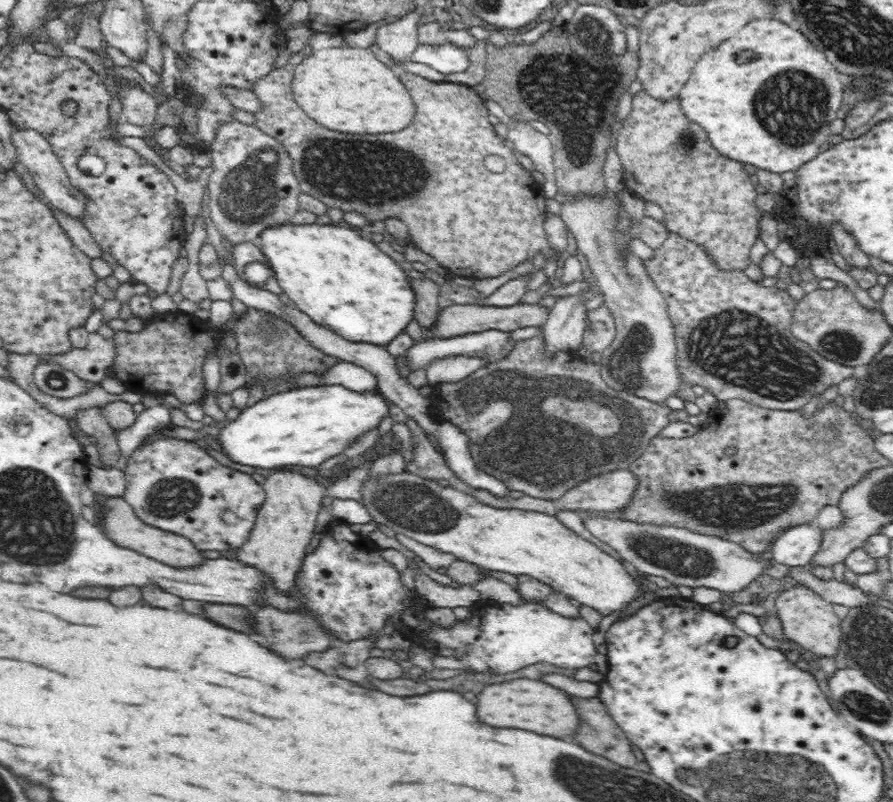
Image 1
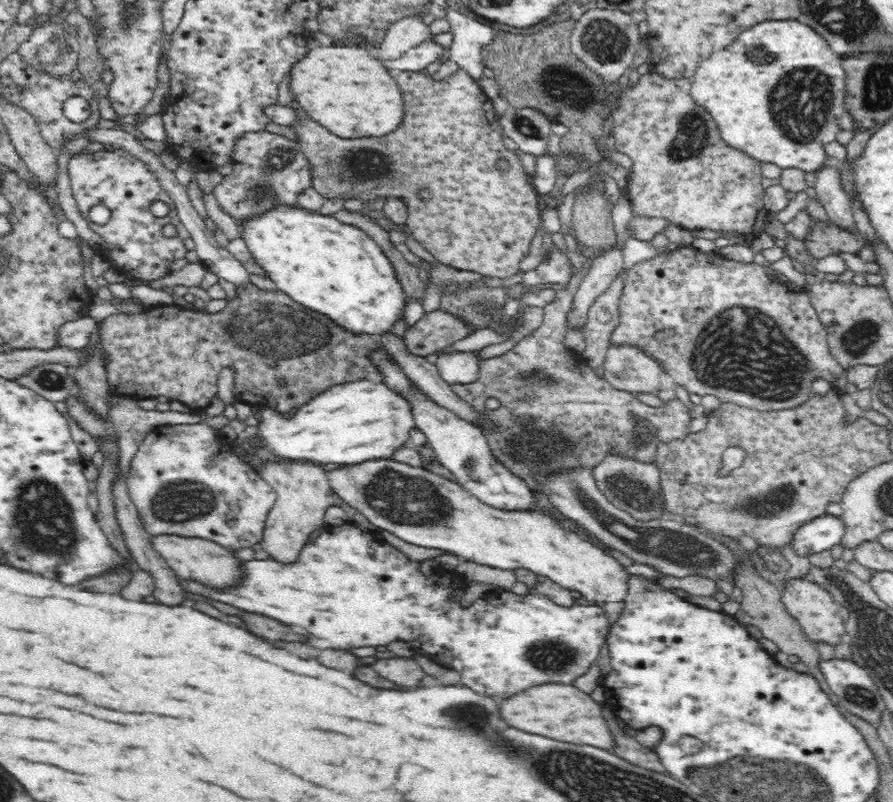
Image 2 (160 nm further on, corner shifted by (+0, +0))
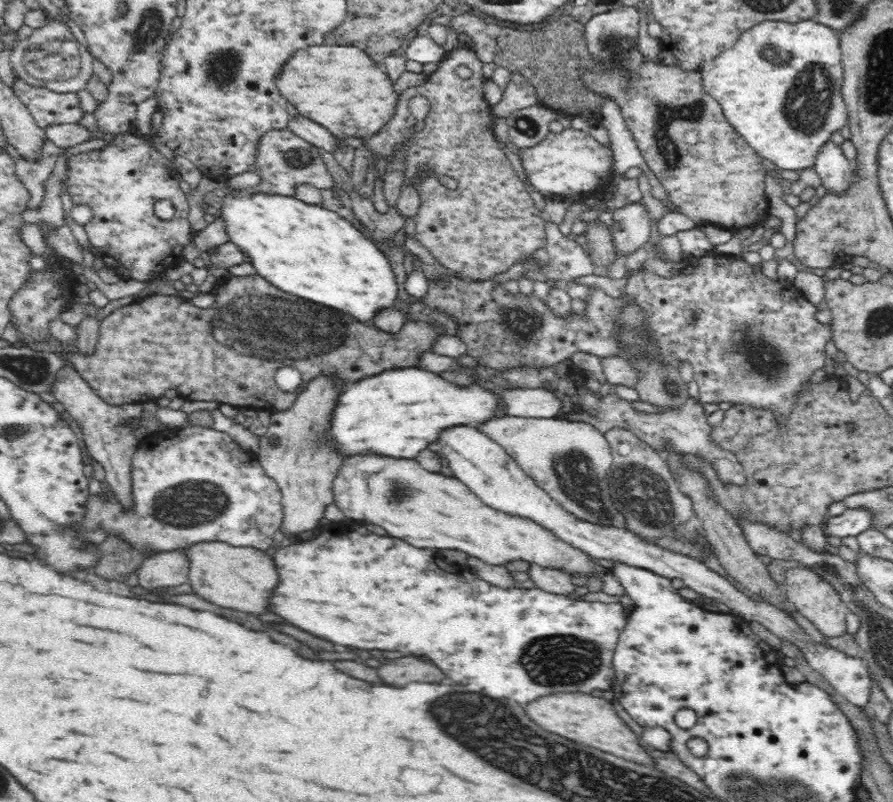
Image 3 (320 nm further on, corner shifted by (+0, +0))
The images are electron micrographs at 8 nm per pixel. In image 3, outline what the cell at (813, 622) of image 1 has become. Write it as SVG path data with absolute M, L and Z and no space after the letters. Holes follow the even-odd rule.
M807 566L791 567L785 572L783 585L796 611L812 622L824 637L838 637L847 632L846 615L849 609L846 603L841 599L840 593L817 572Z

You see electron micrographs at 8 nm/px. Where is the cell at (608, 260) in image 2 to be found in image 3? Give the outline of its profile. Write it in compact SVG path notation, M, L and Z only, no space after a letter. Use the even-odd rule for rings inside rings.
M642 202L612 210L612 232L615 250L630 255L650 238L648 209Z

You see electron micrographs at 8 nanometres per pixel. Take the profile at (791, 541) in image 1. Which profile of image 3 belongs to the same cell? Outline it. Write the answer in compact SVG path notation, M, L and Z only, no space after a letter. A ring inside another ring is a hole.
M846 509L844 514L829 518L825 534L838 538L858 536L865 530L872 530L872 514L867 509Z

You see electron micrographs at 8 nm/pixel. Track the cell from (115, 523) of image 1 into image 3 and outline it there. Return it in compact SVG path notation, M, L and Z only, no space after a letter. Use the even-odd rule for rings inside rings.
M199 542L184 549L188 556L188 578L194 594L201 596L213 605L234 608L250 614L266 614L264 594L272 586L273 556L252 547L236 547L225 542Z

